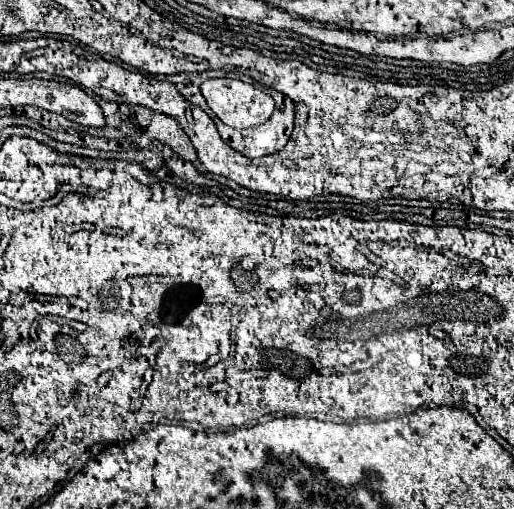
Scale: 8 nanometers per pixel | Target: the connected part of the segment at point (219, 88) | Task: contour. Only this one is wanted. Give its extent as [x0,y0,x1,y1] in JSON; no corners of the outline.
[202,78,274,130]

